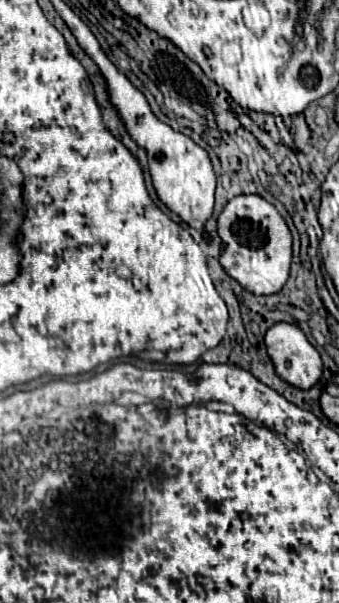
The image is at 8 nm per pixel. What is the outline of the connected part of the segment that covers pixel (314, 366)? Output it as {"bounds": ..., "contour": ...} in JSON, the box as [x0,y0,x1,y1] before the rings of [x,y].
{"bounds":[265,323,323,389],"contour":[[[275,323],[267,333],[265,333],[265,345],[267,351],[271,355],[271,361],[275,365],[275,371],[281,379],[285,379],[287,383],[291,383],[293,387],[299,389],[309,389],[317,383],[317,379],[323,373],[323,361],[321,355],[317,353],[317,349],[313,349],[313,345],[307,341],[303,329],[299,325],[291,325],[291,323]]]}

